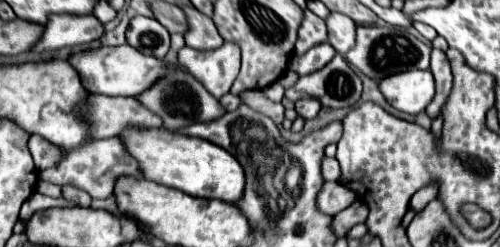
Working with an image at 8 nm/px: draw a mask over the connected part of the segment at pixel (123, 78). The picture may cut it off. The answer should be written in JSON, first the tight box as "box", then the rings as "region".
{"box":[70,45,168,97],"region":[[[130,45],[100,47],[100,51],[84,51],[70,57],[72,67],[80,73],[84,87],[94,95],[130,95],[136,97],[168,75],[168,63],[158,57],[148,57]]]}

